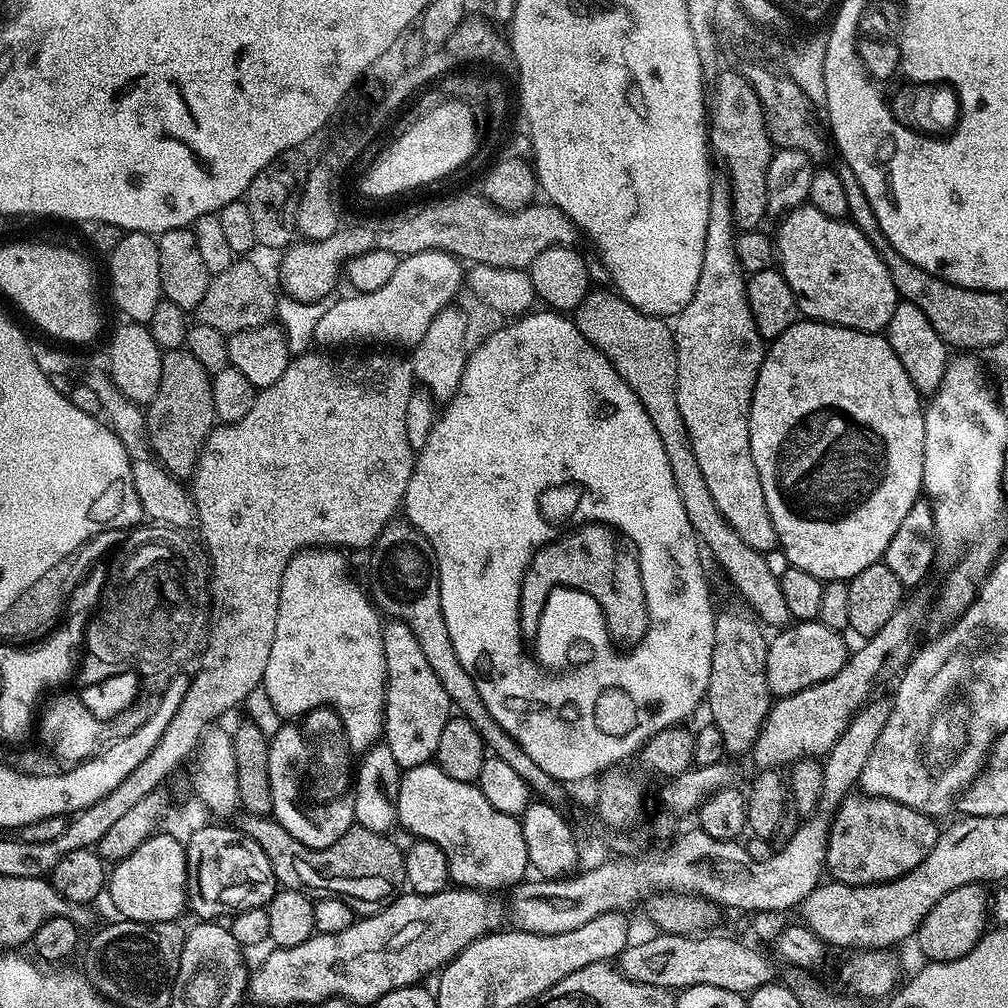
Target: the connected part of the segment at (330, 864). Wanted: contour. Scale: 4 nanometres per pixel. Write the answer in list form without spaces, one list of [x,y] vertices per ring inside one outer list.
[[[249,815],[247,819],[242,824],[243,831],[254,838],[258,846],[262,846],[266,858],[270,858],[274,874],[284,888],[341,896],[350,900],[356,898],[366,902],[384,902],[397,893],[396,886],[404,879],[404,852],[394,841],[388,840],[392,838],[383,832],[353,826],[346,830],[346,834],[342,834],[342,838],[338,838],[338,842],[334,842],[334,846],[311,848],[302,846],[294,834],[286,834],[286,830],[271,815]]]

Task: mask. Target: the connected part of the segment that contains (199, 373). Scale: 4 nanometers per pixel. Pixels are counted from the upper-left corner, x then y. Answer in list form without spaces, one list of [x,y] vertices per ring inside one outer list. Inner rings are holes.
[[[184,348],[164,352],[162,358],[162,382],[158,382],[158,394],[146,406],[146,435],[152,455],[171,476],[191,477],[213,428],[217,427],[212,393],[212,376],[194,354]]]

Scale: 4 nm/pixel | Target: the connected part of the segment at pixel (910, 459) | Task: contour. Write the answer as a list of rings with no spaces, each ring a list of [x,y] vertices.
[[[804,318],[767,345],[752,395],[750,450],[754,454],[754,466],[758,466],[758,478],[762,478],[762,494],[766,494],[766,510],[770,510],[770,522],[774,522],[776,543],[779,551],[784,551],[791,567],[806,570],[806,574],[814,574],[814,578],[825,582],[849,581],[862,574],[866,566],[883,561],[886,546],[890,546],[890,538],[894,538],[910,506],[914,506],[914,502],[922,496],[926,450],[924,410],[922,393],[914,386],[914,382],[910,382],[910,374],[902,370],[902,362],[898,362],[898,354],[894,354],[887,335],[859,332],[853,328],[840,328],[836,324],[822,324],[819,320]]]

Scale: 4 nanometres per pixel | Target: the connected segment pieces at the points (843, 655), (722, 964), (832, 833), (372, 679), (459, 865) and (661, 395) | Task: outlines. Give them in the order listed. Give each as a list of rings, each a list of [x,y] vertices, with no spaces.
[[[796,622],[777,631],[771,637],[766,654],[766,682],[773,697],[789,696],[798,690],[806,690],[838,674],[850,655],[850,647],[844,638],[841,633],[819,622]]]
[[[655,934],[641,944],[629,943],[618,957],[618,967],[636,982],[669,990],[692,985],[712,985],[750,994],[762,985],[777,981],[779,965],[760,951],[726,936],[694,938],[689,935]]]
[[[856,795],[840,801],[828,825],[827,875],[837,884],[886,884],[912,872],[936,844],[937,821],[889,796]]]
[[[317,546],[299,552],[282,574],[282,590],[278,598],[278,626],[274,630],[274,646],[270,646],[270,662],[262,685],[284,718],[303,717],[316,708],[329,707],[341,719],[351,751],[362,754],[381,739],[384,731],[384,687],[386,686],[386,654],[382,650],[382,616],[369,593],[348,580],[344,560],[339,551]]]
[[[435,762],[419,764],[401,775],[396,819],[412,838],[434,842],[446,854],[448,879],[453,885],[496,890],[492,888],[519,885],[530,872],[519,819],[494,810],[475,783],[450,778]]]
[[[589,291],[578,307],[574,310],[574,319],[578,330],[585,338],[596,347],[622,374],[626,386],[638,394],[638,402],[642,402],[642,410],[650,414],[650,422],[654,422],[654,430],[658,430],[658,438],[662,442],[662,447],[666,449],[666,458],[670,461],[670,474],[674,474],[674,486],[678,486],[678,498],[682,498],[682,506],[686,509],[686,518],[690,518],[690,526],[696,532],[696,539],[706,549],[710,555],[716,559],[716,564],[728,575],[730,583],[736,587],[736,592],[749,604],[751,615],[755,617],[761,625],[767,626],[772,630],[780,630],[792,620],[790,610],[786,610],[786,601],[782,594],[780,577],[768,565],[769,557],[763,552],[754,550],[734,534],[734,530],[722,518],[718,506],[714,506],[714,497],[710,494],[710,489],[706,487],[706,477],[702,475],[702,469],[698,466],[698,458],[694,458],[694,446],[690,446],[690,434],[686,434],[686,422],[682,422],[682,410],[678,410],[678,362],[676,361],[676,338],[671,327],[668,328],[663,319],[659,316],[651,316],[642,310],[638,310],[630,302],[626,302],[624,297],[615,291],[596,292]]]

